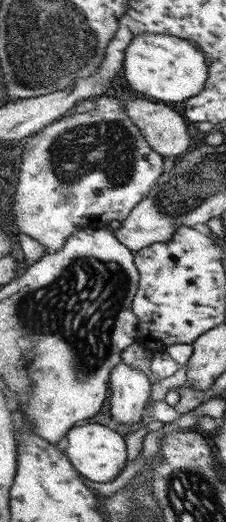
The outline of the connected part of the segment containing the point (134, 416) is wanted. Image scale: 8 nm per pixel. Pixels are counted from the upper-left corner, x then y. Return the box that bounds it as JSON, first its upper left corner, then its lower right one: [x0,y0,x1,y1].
[111,361,152,425]

